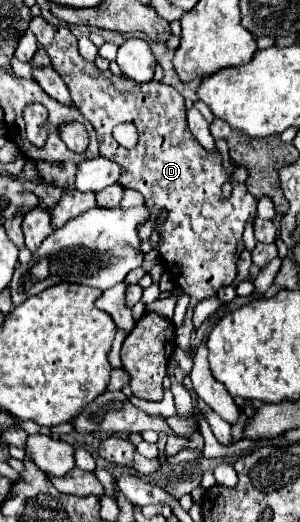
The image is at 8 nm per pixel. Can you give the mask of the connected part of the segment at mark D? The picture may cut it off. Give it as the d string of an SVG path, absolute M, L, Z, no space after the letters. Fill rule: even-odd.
M43 16L31 20L31 32L39 44L47 50L53 68L61 74L71 90L75 108L93 124L99 140L101 156L121 164L123 174L119 184L133 188L145 196L145 206L151 210L151 220L139 228L141 240L151 236L153 228L159 228L163 242L159 252L173 280L191 296L185 324L175 330L177 346L191 354L193 334L193 308L203 298L217 294L221 286L229 286L237 274L237 258L243 250L243 228L253 212L257 212L257 198L245 190L247 170L235 166L233 192L229 198L221 198L221 186L229 180L221 168L221 156L209 154L189 132L185 120L183 96L169 84L143 82L135 84L127 78L117 78L111 72L101 72L87 62L77 50L77 38L63 26L49 24ZM121 122L135 122L139 130L139 142L135 148L117 146L111 130ZM167 208L167 220L157 226L157 214Z

